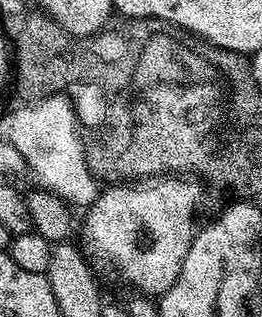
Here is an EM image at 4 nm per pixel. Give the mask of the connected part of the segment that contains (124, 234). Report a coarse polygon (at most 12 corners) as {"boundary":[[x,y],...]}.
{"boundary":[[203,185],[99,191],[84,248],[148,297],[174,285]]}

